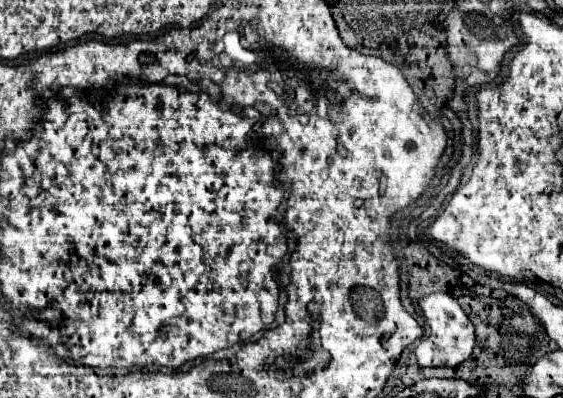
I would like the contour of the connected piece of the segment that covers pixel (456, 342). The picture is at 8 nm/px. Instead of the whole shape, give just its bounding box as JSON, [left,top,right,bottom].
[415,293,475,367]

